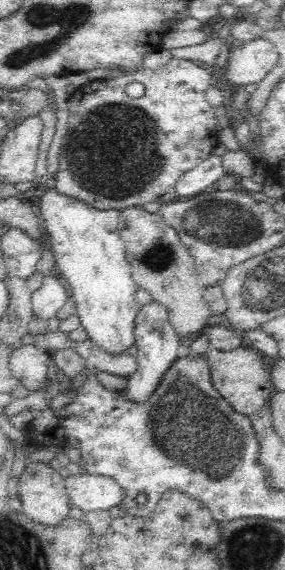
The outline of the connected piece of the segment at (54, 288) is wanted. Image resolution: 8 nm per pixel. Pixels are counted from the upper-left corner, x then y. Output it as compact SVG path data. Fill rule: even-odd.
M57 272L47 274L43 285L32 293L33 316L41 319L51 319L69 299L69 290Z

